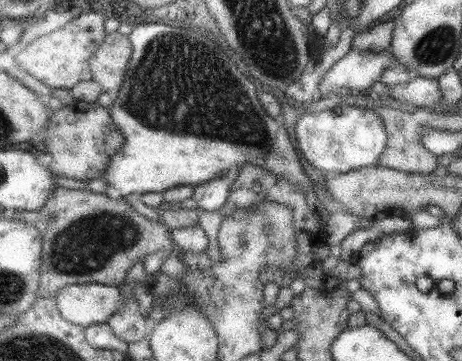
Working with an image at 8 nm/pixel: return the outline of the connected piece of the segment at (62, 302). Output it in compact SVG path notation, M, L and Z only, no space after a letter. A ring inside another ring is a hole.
M70 284L56 292L56 308L62 319L88 327L107 321L122 308L118 286L102 284Z

